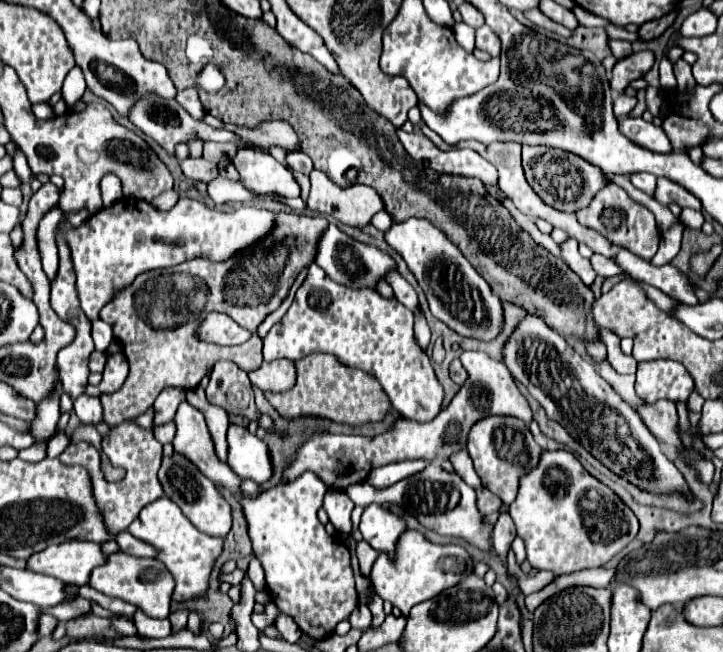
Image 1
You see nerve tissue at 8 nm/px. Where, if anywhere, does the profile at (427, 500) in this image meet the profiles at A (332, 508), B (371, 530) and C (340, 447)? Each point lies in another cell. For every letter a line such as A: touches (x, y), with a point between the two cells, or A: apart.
A: touches (348, 496)
B: touches (374, 503)
C: touches (354, 484)

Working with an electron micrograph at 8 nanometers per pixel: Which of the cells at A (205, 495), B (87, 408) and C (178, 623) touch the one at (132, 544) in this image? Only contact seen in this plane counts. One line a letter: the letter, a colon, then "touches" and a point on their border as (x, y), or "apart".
A: apart
B: apart
C: apart

